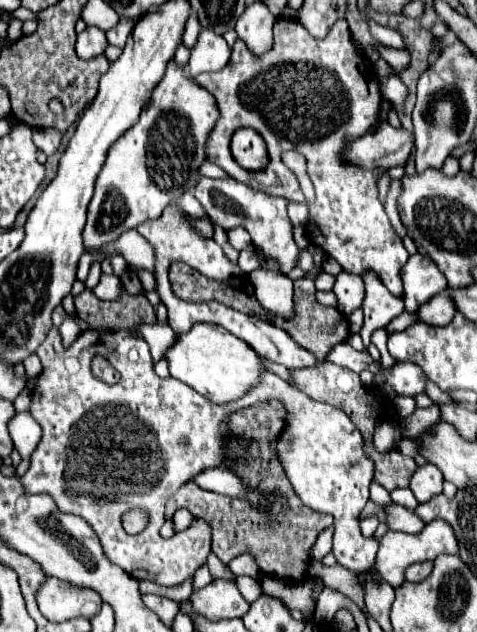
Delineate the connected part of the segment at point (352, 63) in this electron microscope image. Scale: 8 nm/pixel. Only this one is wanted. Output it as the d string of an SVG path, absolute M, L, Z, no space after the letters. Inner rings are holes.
M278 18L274 24L274 48L270 50L270 54L264 54L262 58L254 58L254 54L246 50L246 44L242 40L236 40L230 62L226 64L224 70L214 72L214 74L204 72L204 74L194 76L192 80L198 86L206 88L210 94L214 94L216 106L220 110L220 118L216 120L208 136L208 142L206 142L206 158L218 164L230 178L246 186L254 186L256 190L262 190L266 194L282 196L290 202L304 202L304 194L300 190L296 176L282 164L282 158L280 158L282 152L286 152L288 148L304 152L308 156L306 160L308 176L316 190L316 200L308 208L310 216L308 216L306 236L310 244L324 250L346 272L352 272L352 274L374 272L380 278L380 282L390 290L390 294L402 296L400 270L402 270L402 264L406 264L408 260L408 252L402 246L402 240L394 234L388 222L388 216L384 212L384 206L378 200L378 188L376 188L378 174L386 170L358 170L358 168L346 166L340 160L342 144L350 142L350 138L358 138L366 134L378 122L380 102L382 102L376 72L372 64L364 56L360 56L356 48L352 46L346 20L338 20L330 28L324 40L316 40L308 34L308 30L300 22L286 22ZM244 126L256 130L266 142L268 166L260 172L250 172L242 168L230 154L230 136L236 128L244 128Z

